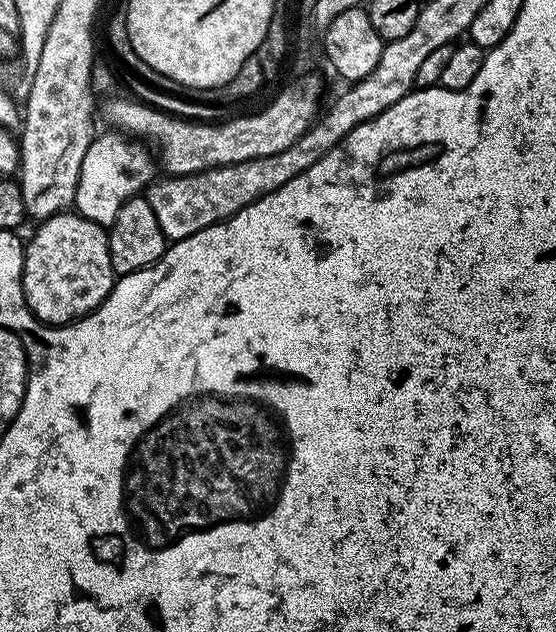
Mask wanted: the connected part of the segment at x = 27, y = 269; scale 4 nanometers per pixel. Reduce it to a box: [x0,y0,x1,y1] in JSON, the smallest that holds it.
[24,211,114,325]

